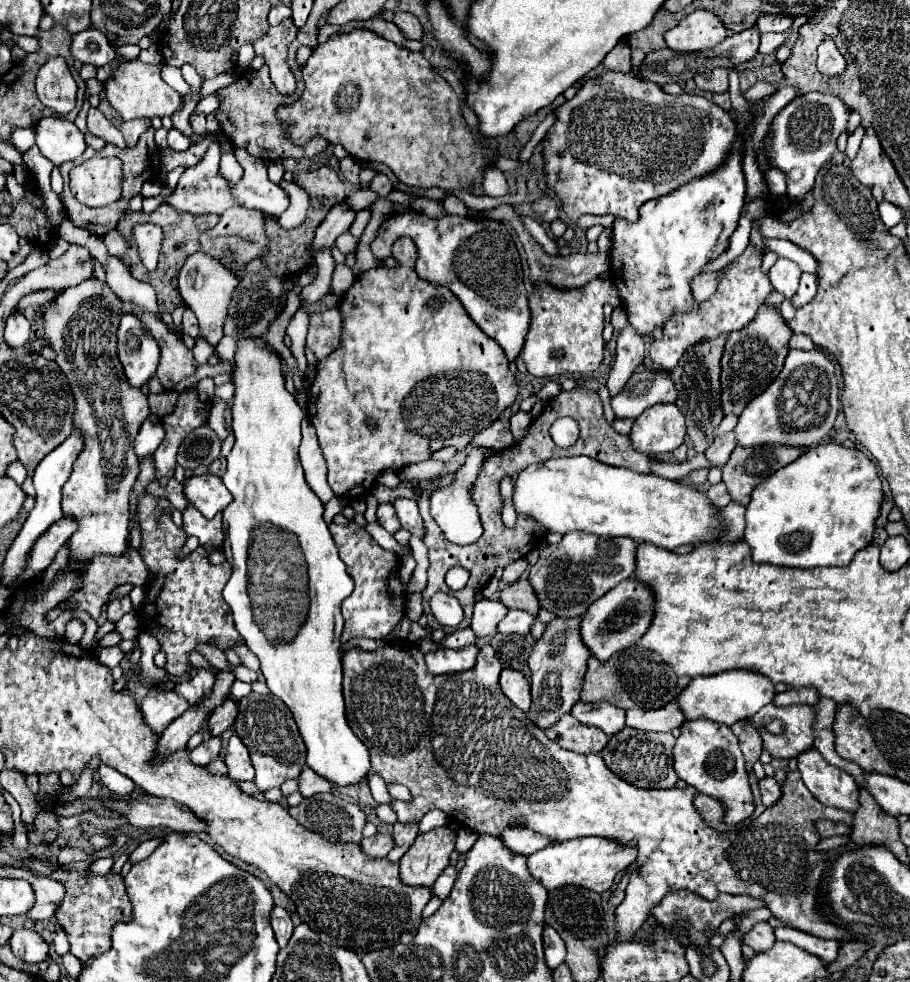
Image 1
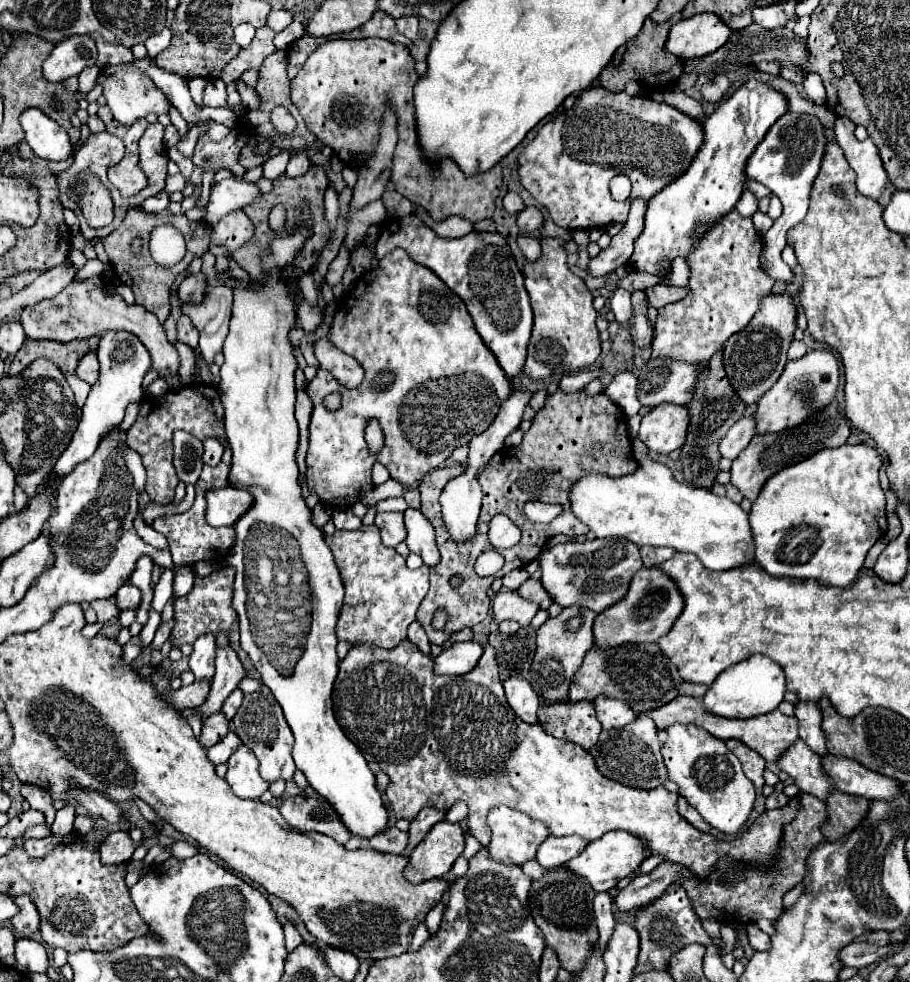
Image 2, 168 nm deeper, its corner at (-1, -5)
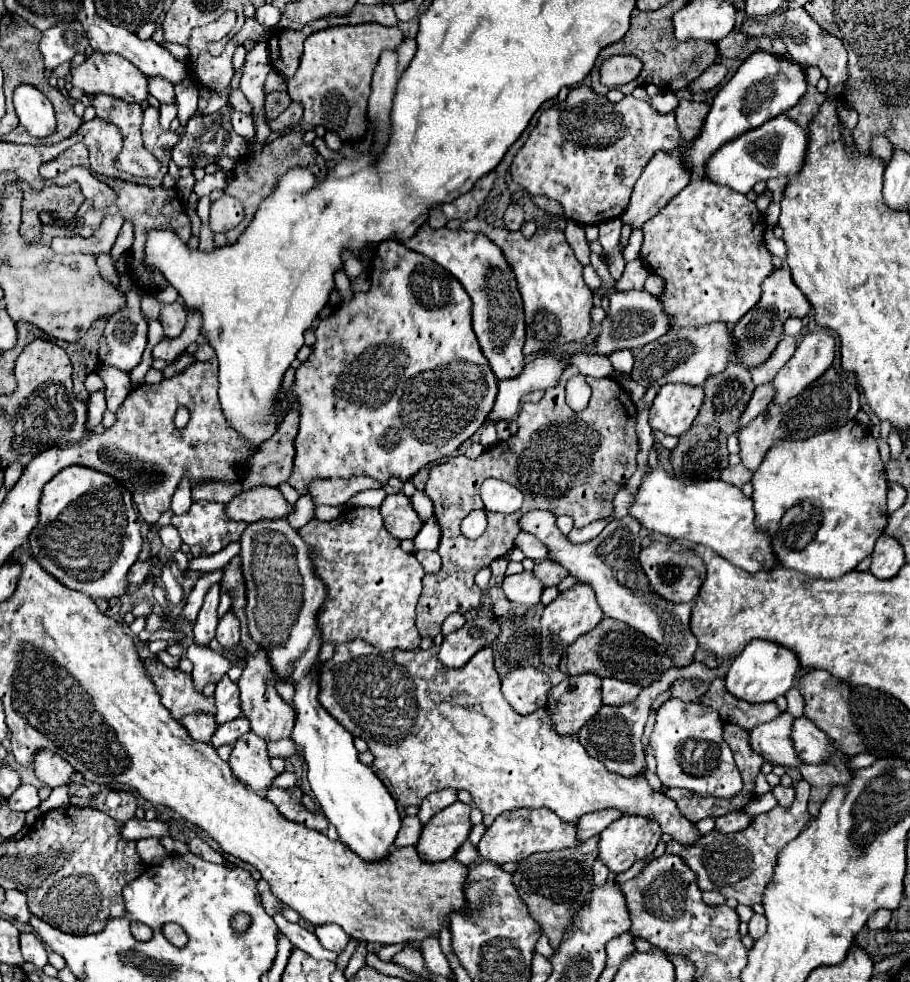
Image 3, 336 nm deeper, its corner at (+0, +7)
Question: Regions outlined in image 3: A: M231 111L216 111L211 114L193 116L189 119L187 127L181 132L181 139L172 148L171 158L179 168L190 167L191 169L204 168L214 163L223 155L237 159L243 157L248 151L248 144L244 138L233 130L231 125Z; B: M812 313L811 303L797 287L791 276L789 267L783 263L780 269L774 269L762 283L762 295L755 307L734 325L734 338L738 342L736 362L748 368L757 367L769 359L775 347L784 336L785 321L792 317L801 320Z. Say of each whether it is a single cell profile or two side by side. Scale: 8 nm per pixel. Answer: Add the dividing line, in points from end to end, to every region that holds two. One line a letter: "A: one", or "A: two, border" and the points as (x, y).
A: one
B: one

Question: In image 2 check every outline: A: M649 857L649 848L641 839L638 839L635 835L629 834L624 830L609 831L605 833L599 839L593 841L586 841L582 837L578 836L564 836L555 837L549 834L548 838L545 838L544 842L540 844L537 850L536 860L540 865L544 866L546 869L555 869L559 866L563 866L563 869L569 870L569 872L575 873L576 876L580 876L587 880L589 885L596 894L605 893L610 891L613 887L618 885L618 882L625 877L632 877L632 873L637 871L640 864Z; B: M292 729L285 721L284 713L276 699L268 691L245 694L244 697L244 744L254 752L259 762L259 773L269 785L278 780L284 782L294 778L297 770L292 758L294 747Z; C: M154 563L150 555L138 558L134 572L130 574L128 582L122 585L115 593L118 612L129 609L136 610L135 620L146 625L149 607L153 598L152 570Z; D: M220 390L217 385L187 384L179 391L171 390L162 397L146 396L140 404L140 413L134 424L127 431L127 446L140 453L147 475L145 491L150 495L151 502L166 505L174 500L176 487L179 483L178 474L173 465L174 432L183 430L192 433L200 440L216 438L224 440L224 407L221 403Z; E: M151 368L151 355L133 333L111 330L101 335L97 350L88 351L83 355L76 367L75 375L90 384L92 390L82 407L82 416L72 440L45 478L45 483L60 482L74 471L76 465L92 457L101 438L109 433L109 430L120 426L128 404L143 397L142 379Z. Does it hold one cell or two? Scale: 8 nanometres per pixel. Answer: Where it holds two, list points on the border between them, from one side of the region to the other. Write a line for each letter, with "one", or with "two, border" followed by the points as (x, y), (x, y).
A: two, border (589, 842), (577, 855), (569, 858), (563, 865)
B: one
C: two, border (128, 582), (133, 584), (140, 592), (140, 599), (136, 610)
D: one
E: two, border (96, 351), (99, 363), (99, 376), (93, 386)

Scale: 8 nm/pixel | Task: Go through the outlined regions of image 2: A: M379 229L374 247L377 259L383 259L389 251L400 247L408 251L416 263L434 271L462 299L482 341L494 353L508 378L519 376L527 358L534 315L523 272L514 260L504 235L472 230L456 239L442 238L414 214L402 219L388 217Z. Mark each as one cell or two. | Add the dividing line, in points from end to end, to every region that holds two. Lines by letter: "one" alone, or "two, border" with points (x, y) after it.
A: one

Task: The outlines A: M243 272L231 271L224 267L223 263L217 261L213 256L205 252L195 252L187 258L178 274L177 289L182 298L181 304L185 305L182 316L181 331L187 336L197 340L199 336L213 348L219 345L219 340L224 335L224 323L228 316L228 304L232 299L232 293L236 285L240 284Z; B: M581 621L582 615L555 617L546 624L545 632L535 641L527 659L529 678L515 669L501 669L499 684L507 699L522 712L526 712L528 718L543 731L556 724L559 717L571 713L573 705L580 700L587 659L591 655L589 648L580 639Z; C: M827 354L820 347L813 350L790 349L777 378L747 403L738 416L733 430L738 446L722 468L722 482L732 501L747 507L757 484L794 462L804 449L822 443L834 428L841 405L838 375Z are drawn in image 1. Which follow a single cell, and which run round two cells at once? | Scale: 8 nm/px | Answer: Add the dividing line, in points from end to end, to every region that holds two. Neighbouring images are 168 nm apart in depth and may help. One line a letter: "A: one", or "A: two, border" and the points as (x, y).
A: two, border (185, 307), (188, 307), (195, 316), (200, 335)
B: two, border (529, 678), (531, 703), (527, 712)
C: two, border (738, 446), (746, 447), (778, 443), (780, 445), (801, 446), (804, 448)

